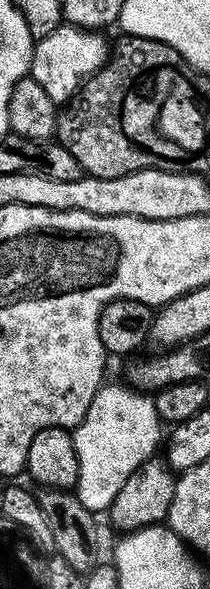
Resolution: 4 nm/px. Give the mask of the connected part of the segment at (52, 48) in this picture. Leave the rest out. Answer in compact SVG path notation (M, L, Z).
M64 22L50 34L39 37L35 41L32 49L30 75L36 79L38 86L42 86L42 90L46 90L46 94L50 94L50 98L57 106L67 104L80 91L80 87L84 85L85 80L89 76L93 76L99 68L104 67L108 63L110 44L107 44L100 36L103 35L99 31L87 28L75 28L73 24Z

